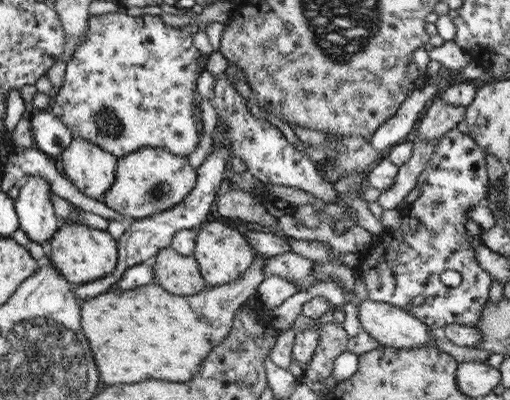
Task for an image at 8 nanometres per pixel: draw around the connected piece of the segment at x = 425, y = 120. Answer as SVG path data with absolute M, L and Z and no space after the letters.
M439 99L434 100L416 124L415 139L420 139L422 143L440 139L446 131L458 125L464 112L466 112L466 107L451 106L442 103Z

